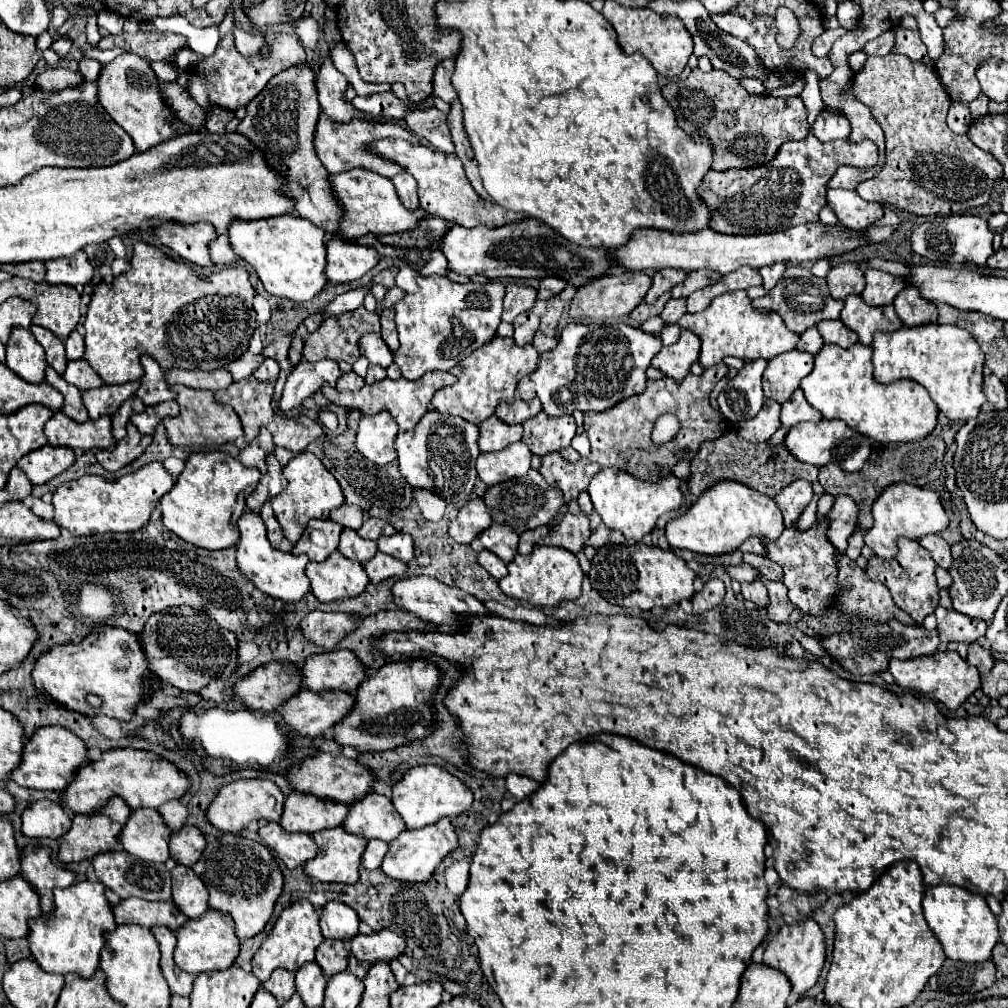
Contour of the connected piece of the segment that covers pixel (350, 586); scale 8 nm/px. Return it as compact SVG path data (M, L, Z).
M334 551L322 563L308 563L306 575L310 579L312 593L324 603L356 597L368 583L364 567L356 561L346 559L340 551Z

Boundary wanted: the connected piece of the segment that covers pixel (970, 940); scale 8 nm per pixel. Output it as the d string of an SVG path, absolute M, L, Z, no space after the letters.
M928 887L922 899L924 917L942 943L946 957L964 963L982 963L990 959L994 945L998 943L996 915L990 911L984 897L970 895L962 887Z

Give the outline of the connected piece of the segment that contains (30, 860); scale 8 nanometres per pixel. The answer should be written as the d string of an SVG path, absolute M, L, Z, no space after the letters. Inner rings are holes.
M44 847L20 855L20 877L24 877L38 891L42 913L50 913L54 909L52 889L70 887L76 879L72 871L54 865Z

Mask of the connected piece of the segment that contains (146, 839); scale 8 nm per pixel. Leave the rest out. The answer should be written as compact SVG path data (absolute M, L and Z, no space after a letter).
M134 809L120 831L120 843L124 851L134 857L164 863L170 857L170 833L172 831L160 819L160 813L156 809Z

